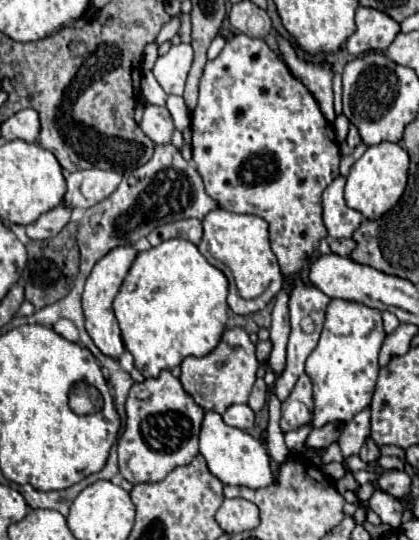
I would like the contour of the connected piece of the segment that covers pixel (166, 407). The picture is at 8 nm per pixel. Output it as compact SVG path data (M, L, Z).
M162 370L158 378L146 378L142 388L150 390L152 398L148 402L136 400L136 390L130 390L126 400L126 428L124 434L118 438L118 458L120 458L120 474L132 484L154 484L164 480L174 468L190 464L198 454L198 434L204 420L204 410L194 404L194 400L182 390L182 384L176 376L168 370Z

